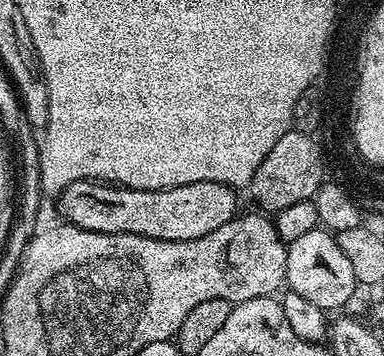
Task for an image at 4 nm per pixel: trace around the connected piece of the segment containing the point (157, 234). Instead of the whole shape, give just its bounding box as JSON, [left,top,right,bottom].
[58,179,240,241]

